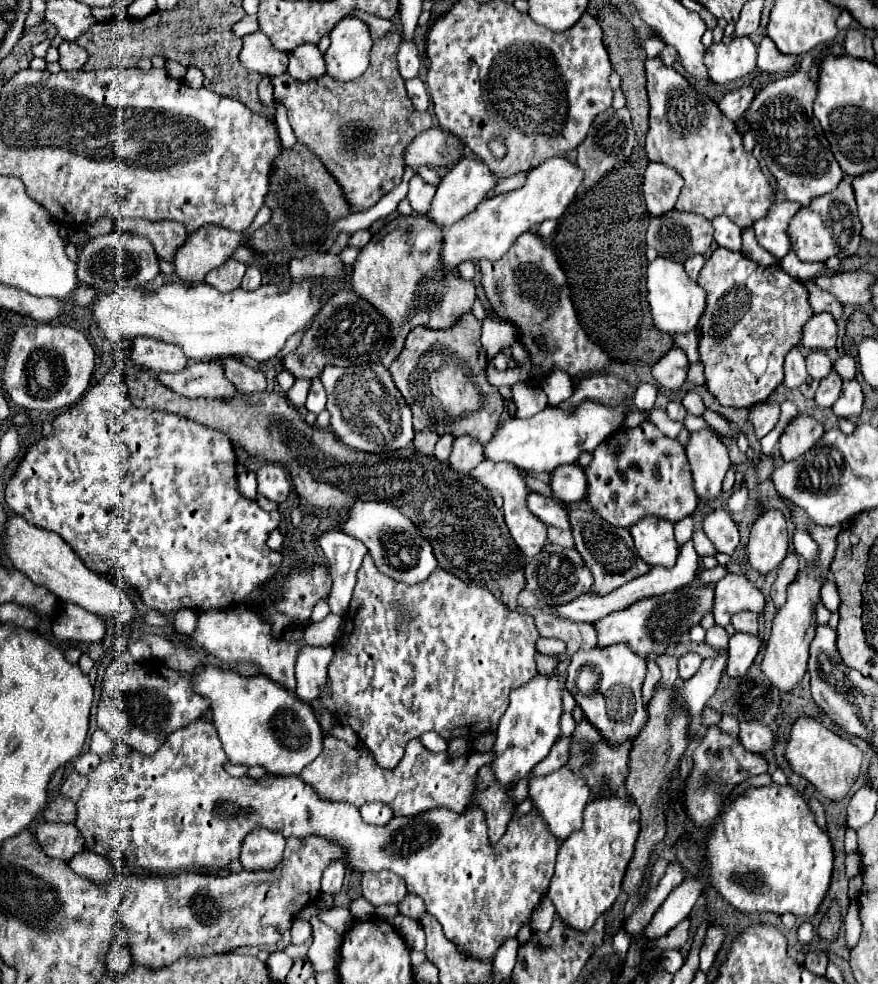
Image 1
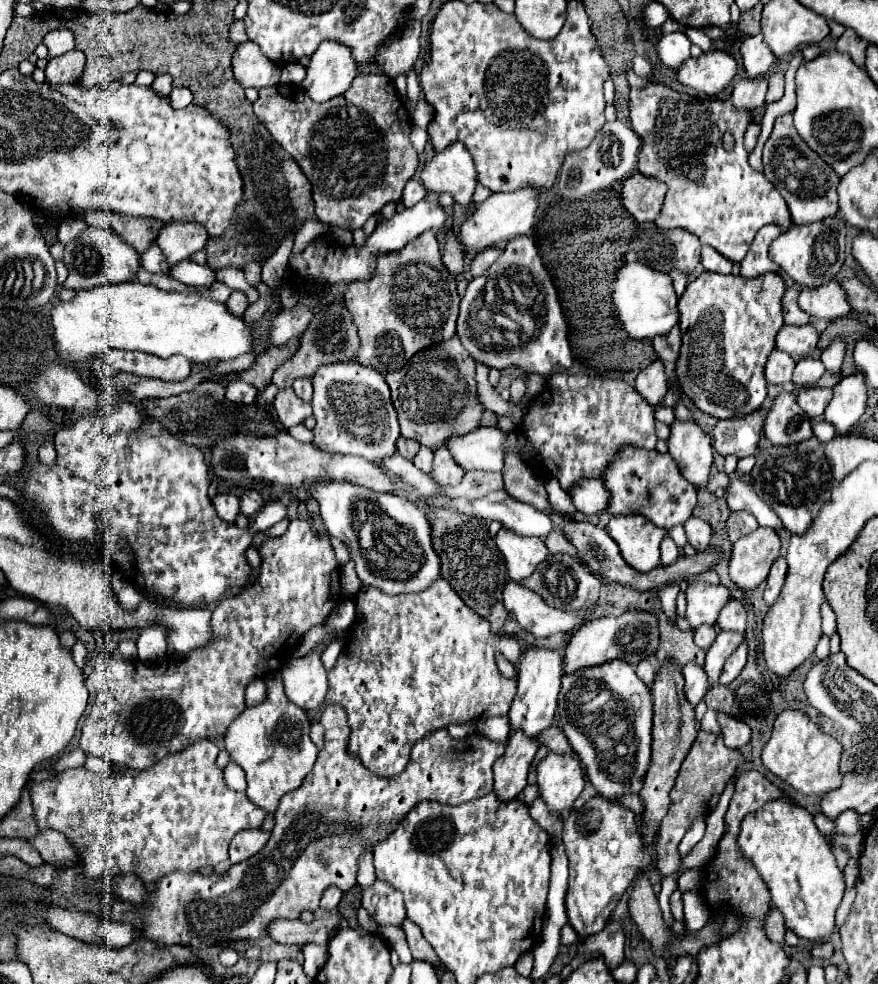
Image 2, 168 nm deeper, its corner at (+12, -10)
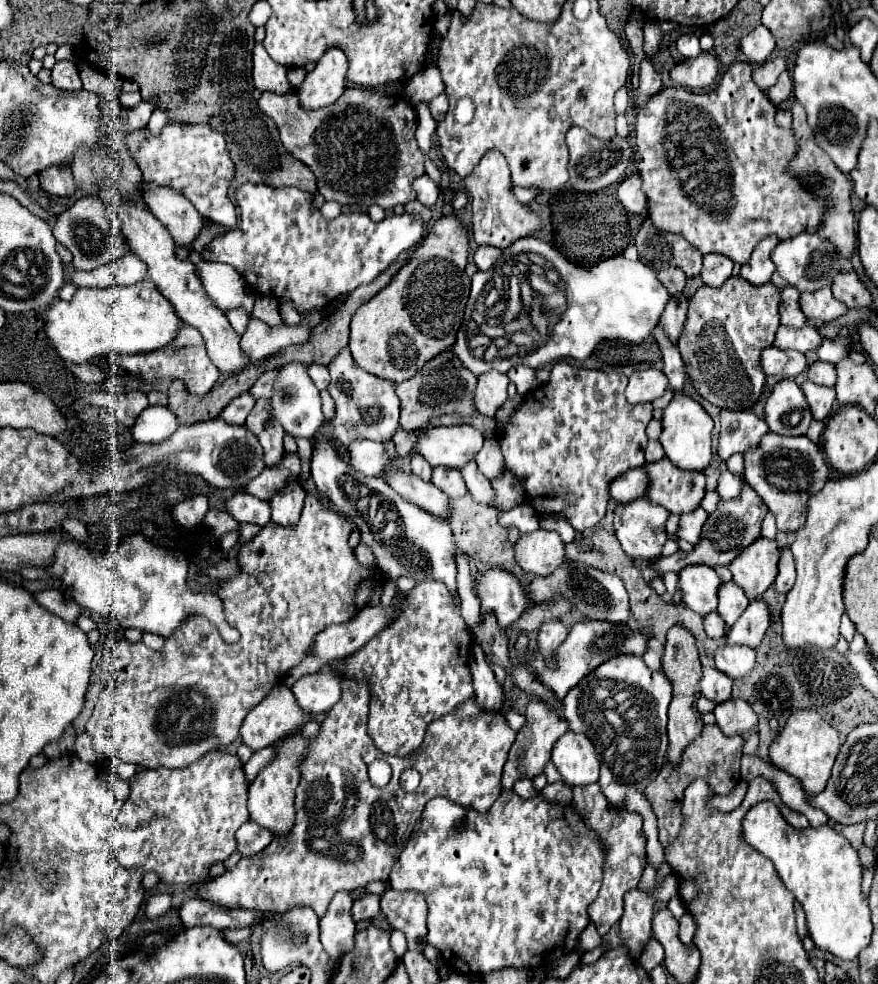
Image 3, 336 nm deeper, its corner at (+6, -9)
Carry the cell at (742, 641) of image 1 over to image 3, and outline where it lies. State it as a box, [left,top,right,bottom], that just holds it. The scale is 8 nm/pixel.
[714,643,754,679]

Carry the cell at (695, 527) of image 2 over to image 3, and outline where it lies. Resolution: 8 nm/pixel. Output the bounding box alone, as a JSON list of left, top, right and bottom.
[678,507,708,545]

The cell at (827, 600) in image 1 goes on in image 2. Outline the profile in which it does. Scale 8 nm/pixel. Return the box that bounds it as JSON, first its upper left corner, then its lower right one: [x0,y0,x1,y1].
[822,602,836,636]

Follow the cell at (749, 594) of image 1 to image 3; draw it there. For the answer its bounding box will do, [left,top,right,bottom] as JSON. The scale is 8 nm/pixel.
[678,565,722,615]

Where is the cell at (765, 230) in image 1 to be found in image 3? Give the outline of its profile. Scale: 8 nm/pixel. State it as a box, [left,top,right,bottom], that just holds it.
[740,237,778,285]

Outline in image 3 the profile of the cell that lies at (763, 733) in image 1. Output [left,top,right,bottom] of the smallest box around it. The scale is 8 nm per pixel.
[714,699,758,735]

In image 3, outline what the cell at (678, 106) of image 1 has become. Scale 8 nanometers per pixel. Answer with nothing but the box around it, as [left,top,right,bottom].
[636,61,830,265]

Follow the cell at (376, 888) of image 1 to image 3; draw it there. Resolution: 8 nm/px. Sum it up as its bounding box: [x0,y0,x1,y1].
[382,889,428,951]

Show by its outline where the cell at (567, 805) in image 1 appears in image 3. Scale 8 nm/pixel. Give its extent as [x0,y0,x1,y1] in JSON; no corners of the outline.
[552,731,600,785]

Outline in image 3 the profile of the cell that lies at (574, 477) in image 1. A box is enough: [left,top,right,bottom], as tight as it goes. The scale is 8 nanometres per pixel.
[610,467,648,503]

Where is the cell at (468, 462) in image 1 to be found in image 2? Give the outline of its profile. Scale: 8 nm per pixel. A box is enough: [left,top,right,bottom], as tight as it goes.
[432,448,464,486]

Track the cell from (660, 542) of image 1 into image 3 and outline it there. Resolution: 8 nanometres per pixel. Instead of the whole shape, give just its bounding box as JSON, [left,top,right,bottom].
[614,497,670,559]

